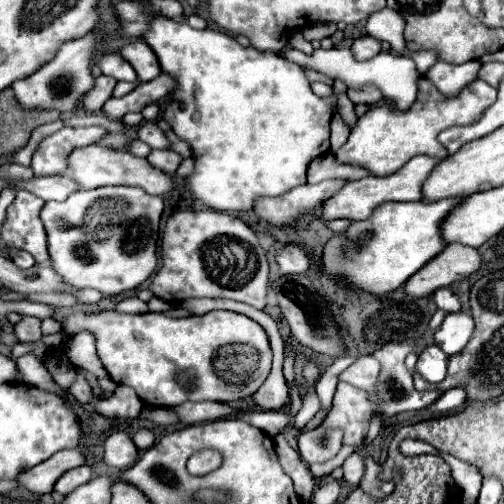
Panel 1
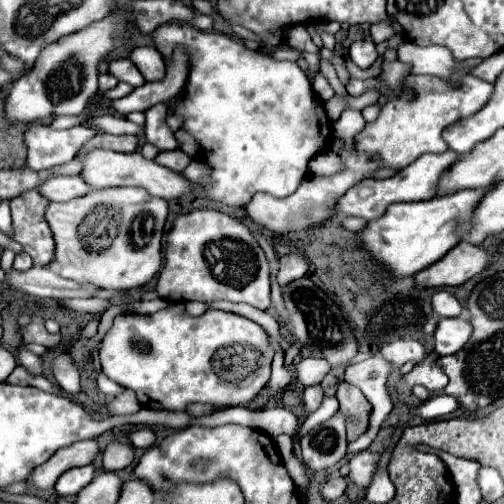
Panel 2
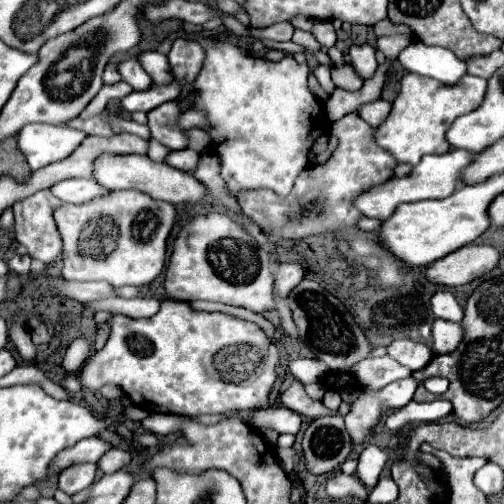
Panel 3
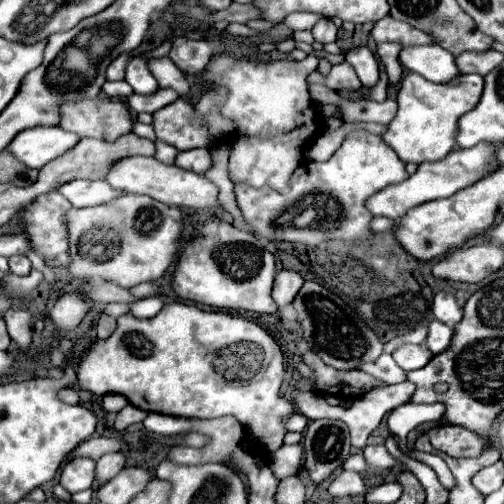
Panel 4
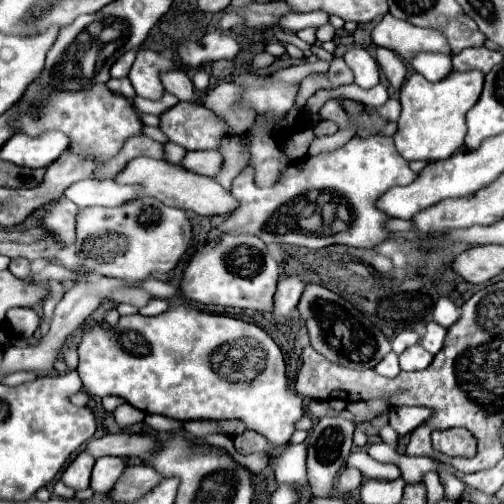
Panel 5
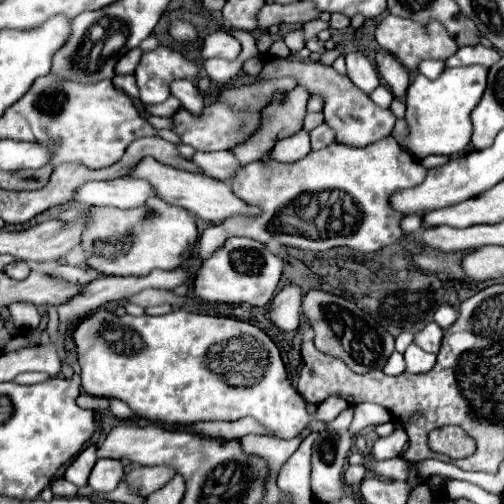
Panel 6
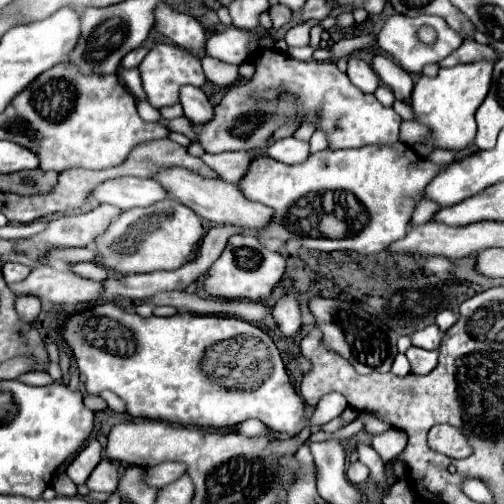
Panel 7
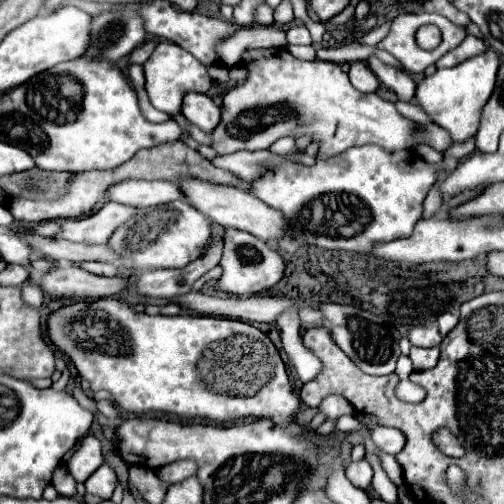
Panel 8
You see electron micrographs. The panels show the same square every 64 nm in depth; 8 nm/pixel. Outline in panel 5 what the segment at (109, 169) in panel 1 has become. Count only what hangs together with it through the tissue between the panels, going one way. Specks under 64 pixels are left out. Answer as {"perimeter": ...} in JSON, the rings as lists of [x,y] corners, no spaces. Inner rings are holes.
{"perimeter":[[[134,158],[128,162],[128,166],[114,176],[114,182],[118,184],[128,184],[128,186],[140,186],[142,194],[152,196],[160,200],[162,204],[182,208],[182,210],[192,210],[202,216],[212,216],[212,214],[230,214],[236,210],[236,200],[232,194],[228,194],[218,182],[214,182],[208,176],[200,176],[196,172],[190,172],[182,166],[172,166],[164,160],[152,160],[152,158]]]}

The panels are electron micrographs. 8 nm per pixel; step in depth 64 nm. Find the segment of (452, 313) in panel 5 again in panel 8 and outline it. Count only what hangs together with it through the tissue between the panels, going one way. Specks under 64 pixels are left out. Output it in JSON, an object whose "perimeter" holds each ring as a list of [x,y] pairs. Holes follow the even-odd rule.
{"perimeter":[[[444,312],[444,314],[438,316],[438,328],[440,328],[442,336],[446,336],[456,324],[458,324],[458,316],[454,316],[450,312]]]}

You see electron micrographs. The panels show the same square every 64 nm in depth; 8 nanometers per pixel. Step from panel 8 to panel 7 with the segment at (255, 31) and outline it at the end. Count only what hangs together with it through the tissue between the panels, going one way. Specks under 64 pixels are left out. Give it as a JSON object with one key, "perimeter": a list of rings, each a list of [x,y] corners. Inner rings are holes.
{"perimeter":[[[230,26],[224,32],[218,32],[208,38],[206,52],[208,56],[228,64],[242,64],[246,60],[246,46],[250,40],[258,40],[254,32],[246,32]]]}

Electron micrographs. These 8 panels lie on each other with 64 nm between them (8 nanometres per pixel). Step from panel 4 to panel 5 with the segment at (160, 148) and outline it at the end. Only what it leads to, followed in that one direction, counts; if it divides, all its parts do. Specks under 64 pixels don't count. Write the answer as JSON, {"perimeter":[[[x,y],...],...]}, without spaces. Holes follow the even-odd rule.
{"perimeter":[[[164,142],[164,158],[166,158],[166,162],[168,164],[180,164],[180,160],[184,158],[184,154],[186,154],[186,150],[182,148],[182,146],[178,146],[178,144],[172,144],[172,142]]]}

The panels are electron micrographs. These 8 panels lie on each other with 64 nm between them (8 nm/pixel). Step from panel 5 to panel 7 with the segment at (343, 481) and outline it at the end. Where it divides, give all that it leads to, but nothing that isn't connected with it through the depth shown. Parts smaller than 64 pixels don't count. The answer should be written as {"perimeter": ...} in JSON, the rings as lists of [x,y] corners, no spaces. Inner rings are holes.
{"perimeter":[[[362,462],[350,464],[350,466],[348,466],[348,470],[346,470],[346,478],[348,478],[348,482],[350,482],[350,484],[354,484],[354,486],[364,484],[368,476],[370,476],[370,472],[368,472],[368,468],[366,468]]]}

